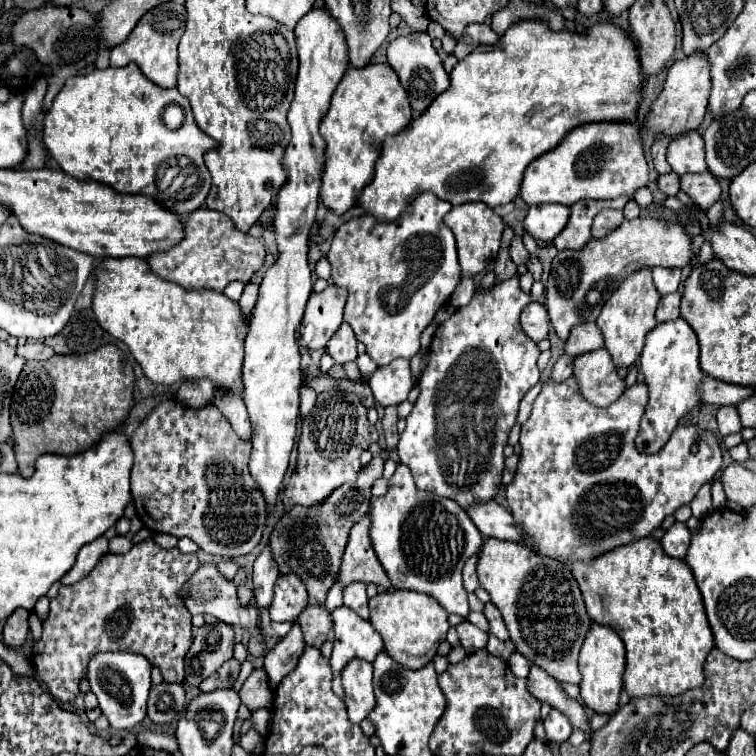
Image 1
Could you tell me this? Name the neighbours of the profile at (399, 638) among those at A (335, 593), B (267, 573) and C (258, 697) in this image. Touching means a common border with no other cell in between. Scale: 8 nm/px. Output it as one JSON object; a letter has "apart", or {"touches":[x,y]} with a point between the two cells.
{"A":"apart","B":"apart","C":"apart"}

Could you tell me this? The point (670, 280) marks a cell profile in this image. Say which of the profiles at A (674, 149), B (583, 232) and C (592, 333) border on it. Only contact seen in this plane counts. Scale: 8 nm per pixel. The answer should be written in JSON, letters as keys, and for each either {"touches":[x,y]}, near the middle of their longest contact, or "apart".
{"A":"apart","B":"apart","C":"apart"}

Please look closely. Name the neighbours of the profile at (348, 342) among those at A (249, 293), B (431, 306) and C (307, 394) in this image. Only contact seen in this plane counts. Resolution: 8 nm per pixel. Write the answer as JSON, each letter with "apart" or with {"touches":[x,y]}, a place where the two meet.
{"A":"apart","B":{"touches":[352,329]},"C":"apart"}

